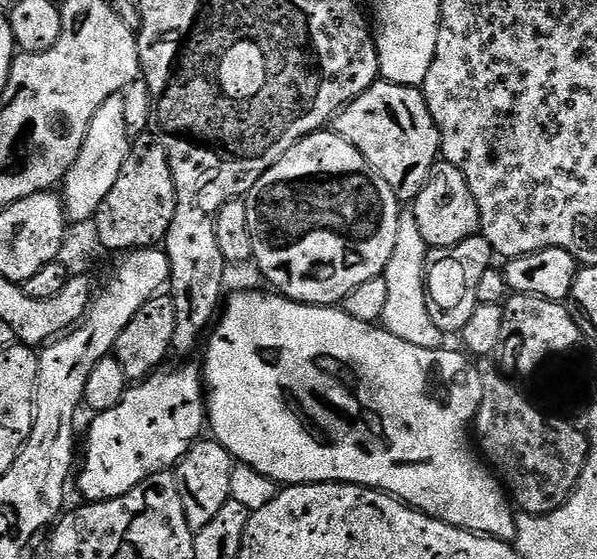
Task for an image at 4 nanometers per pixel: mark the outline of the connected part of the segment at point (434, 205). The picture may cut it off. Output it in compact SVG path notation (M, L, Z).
M435 162L430 178L412 203L416 216L416 224L420 224L420 236L424 236L427 247L455 246L464 240L475 237L479 233L482 221L476 200L472 196L472 188L468 188L468 180L450 162Z

